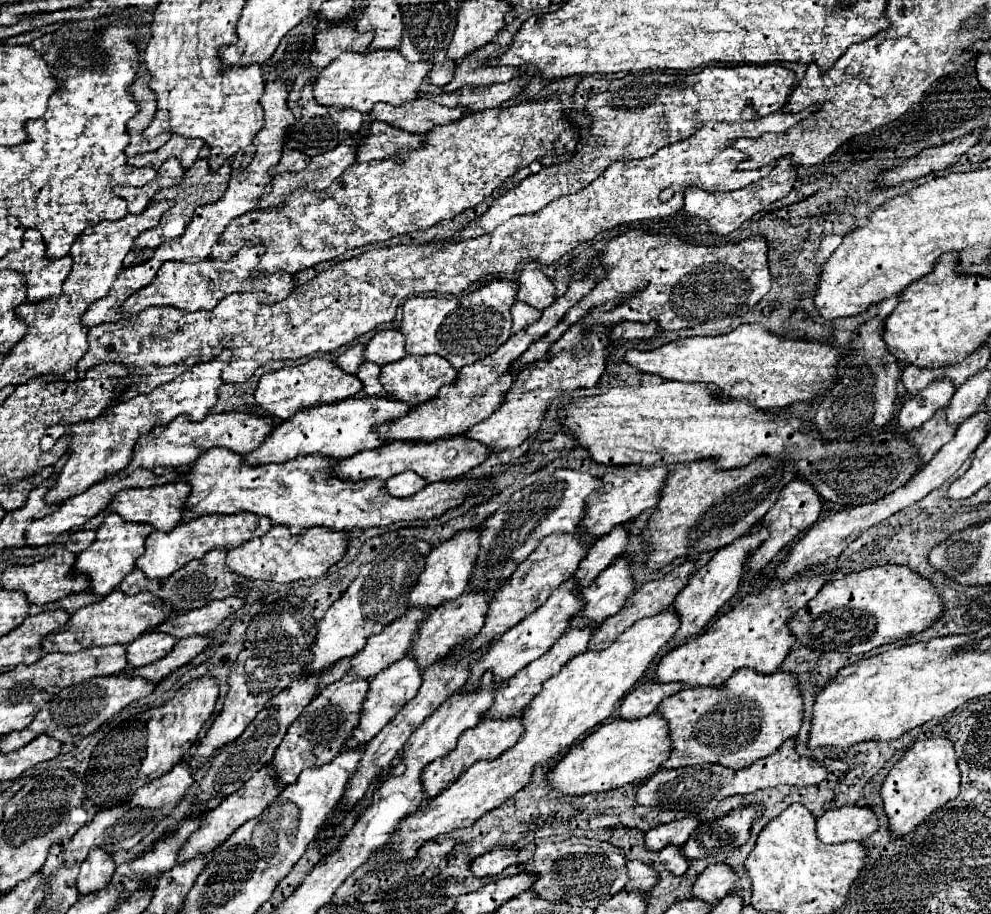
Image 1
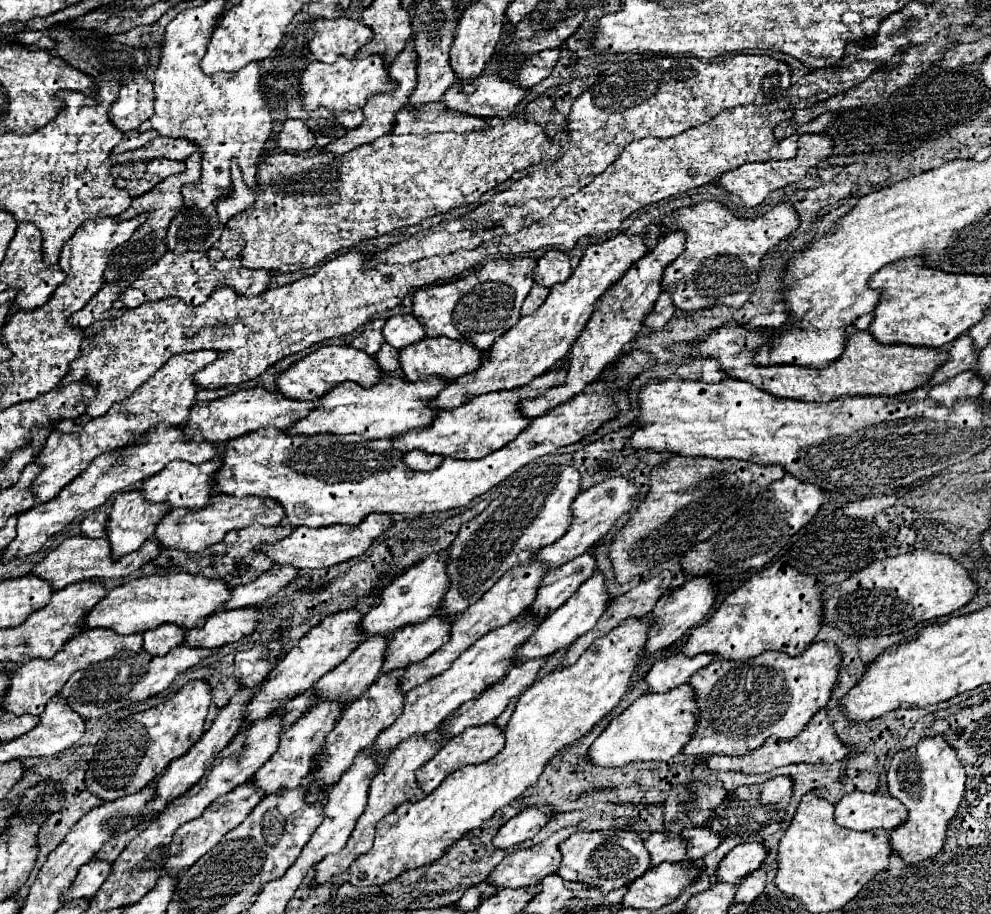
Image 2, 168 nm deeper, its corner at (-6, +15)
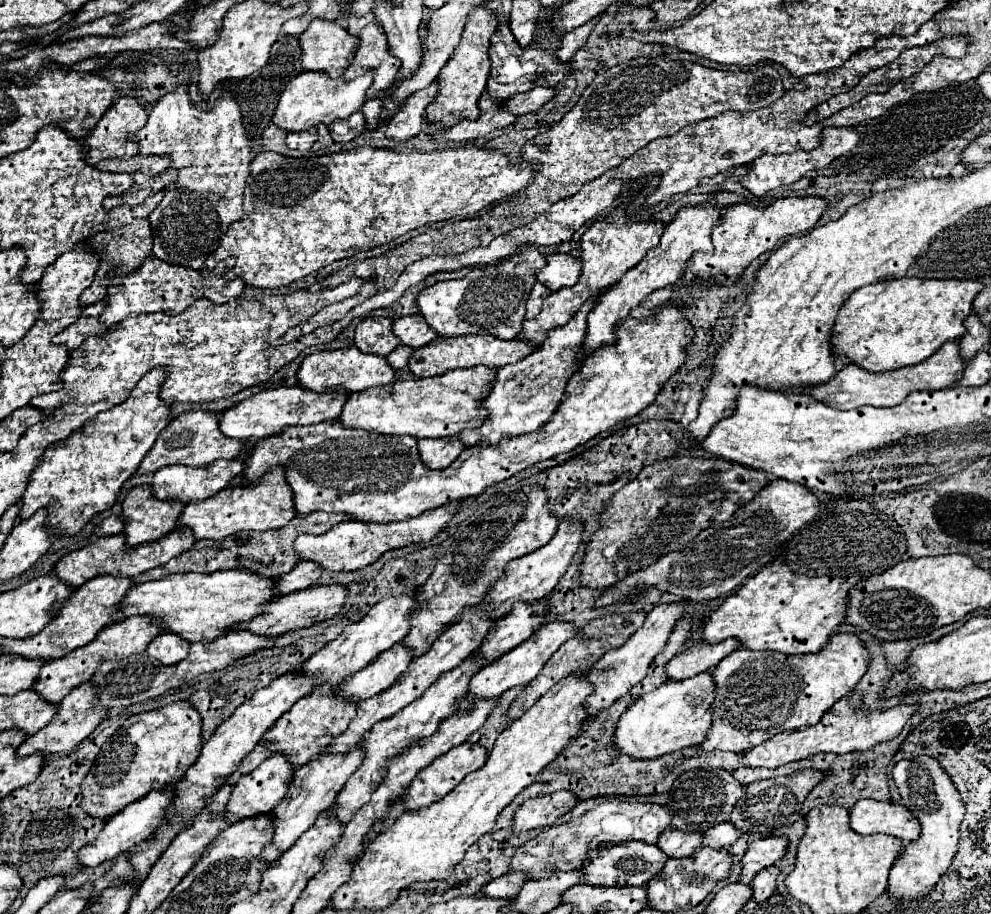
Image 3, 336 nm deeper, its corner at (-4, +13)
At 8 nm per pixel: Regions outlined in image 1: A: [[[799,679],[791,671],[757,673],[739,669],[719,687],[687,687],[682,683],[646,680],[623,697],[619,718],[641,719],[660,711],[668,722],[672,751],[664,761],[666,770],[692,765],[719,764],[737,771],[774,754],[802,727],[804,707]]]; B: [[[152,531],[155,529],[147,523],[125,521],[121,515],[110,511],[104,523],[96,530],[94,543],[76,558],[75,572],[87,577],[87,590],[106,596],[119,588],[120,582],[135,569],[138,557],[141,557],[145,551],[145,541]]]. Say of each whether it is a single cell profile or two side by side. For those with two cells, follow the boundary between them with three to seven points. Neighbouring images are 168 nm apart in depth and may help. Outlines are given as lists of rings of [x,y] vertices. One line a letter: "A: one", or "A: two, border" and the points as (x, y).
A: two, border (685, 687), (668, 696), (657, 709)
B: one

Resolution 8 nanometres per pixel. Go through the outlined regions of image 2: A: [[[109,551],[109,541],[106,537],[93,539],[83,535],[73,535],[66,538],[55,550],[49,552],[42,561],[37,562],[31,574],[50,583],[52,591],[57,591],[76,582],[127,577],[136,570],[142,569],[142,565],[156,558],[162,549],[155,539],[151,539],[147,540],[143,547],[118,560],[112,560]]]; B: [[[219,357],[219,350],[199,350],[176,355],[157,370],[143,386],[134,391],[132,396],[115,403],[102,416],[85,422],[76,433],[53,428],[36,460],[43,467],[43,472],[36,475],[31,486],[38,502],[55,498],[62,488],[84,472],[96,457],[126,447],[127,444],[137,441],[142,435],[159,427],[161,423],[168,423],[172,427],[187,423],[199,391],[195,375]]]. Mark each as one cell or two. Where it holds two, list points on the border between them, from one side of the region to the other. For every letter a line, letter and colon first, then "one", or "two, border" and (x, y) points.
A: one
B: one

